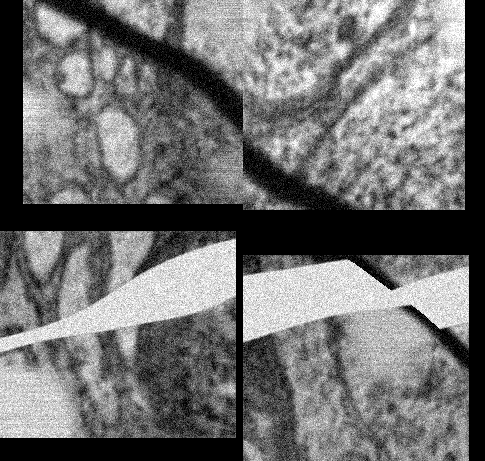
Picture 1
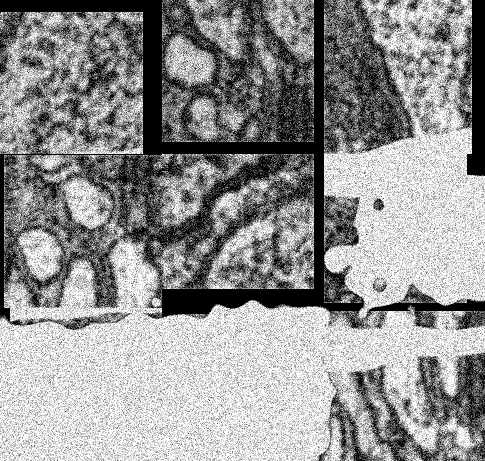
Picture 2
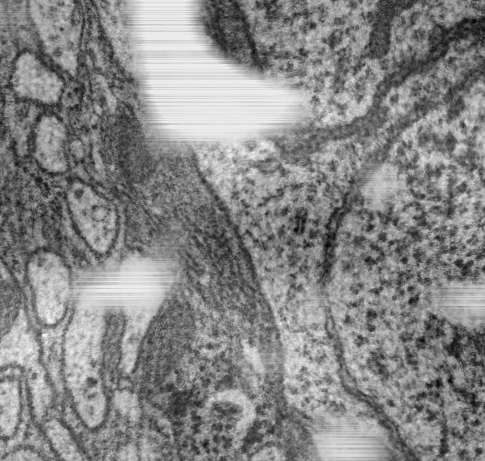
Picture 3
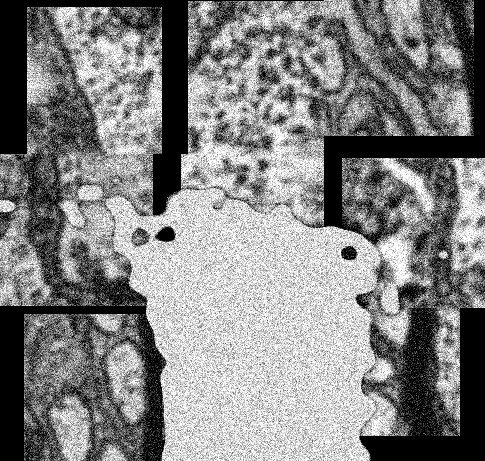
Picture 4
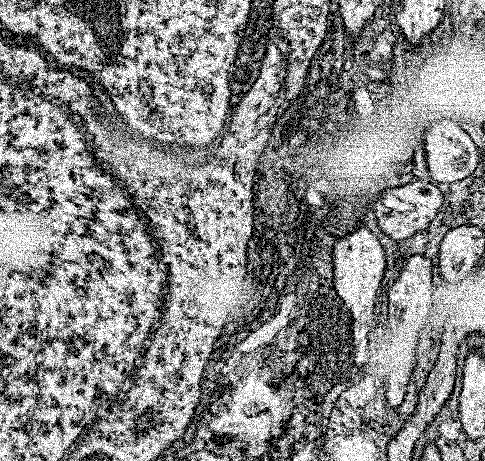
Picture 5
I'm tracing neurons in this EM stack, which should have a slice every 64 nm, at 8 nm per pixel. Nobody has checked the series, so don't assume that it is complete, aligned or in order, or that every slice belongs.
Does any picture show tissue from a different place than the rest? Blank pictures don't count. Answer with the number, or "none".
none

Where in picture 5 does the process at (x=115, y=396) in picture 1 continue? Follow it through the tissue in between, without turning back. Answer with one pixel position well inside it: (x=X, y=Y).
(x=409, y=299)

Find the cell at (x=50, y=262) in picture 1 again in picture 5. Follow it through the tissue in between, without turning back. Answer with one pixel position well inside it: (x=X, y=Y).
(x=464, y=242)

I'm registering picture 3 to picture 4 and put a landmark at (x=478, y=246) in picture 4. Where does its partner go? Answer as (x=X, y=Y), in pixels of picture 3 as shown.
(x=312, y=392)

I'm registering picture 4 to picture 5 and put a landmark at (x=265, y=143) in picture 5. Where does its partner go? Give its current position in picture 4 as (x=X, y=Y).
(x=56, y=18)

